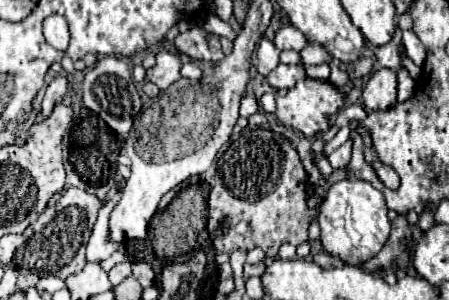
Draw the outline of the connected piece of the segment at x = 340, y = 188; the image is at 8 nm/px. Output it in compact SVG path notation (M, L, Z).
M340 180L332 184L318 210L320 240L324 250L338 256L346 264L358 266L380 252L390 234L390 220L384 196L368 180Z

